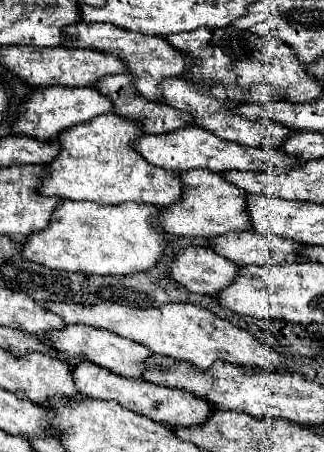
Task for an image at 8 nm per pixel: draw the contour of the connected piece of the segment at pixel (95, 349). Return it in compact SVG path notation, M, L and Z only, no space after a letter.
M67 325L63 331L51 331L45 337L47 343L51 343L53 347L57 347L57 351L61 353L63 359L71 359L77 355L87 357L91 363L101 365L117 375L123 377L131 377L131 379L143 379L145 371L149 371L151 367L147 367L147 359L153 355L153 351L149 351L149 347L137 343L137 341L129 341L125 337L119 337L117 333L109 333L105 329L97 329L97 327L89 327L89 325Z

